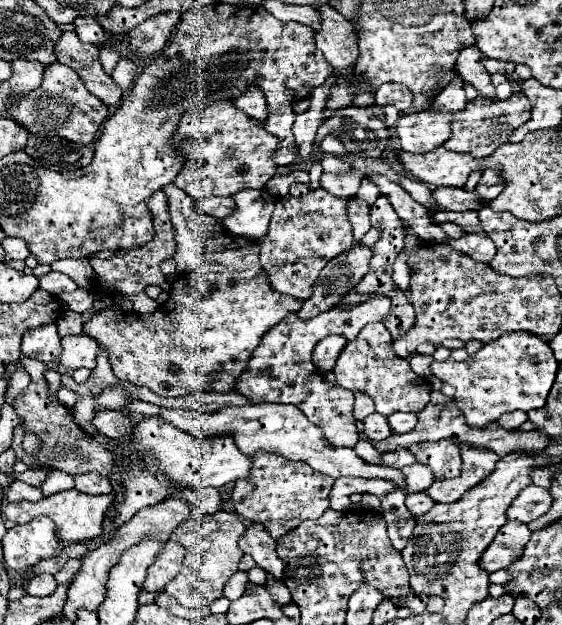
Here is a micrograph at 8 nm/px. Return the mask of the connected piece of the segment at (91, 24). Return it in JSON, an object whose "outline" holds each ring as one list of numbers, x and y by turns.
{"outline":[[79,17,79,21,73,21,75,33,83,43,93,43,93,45,103,45,107,41,107,33,99,25,95,17]]}

